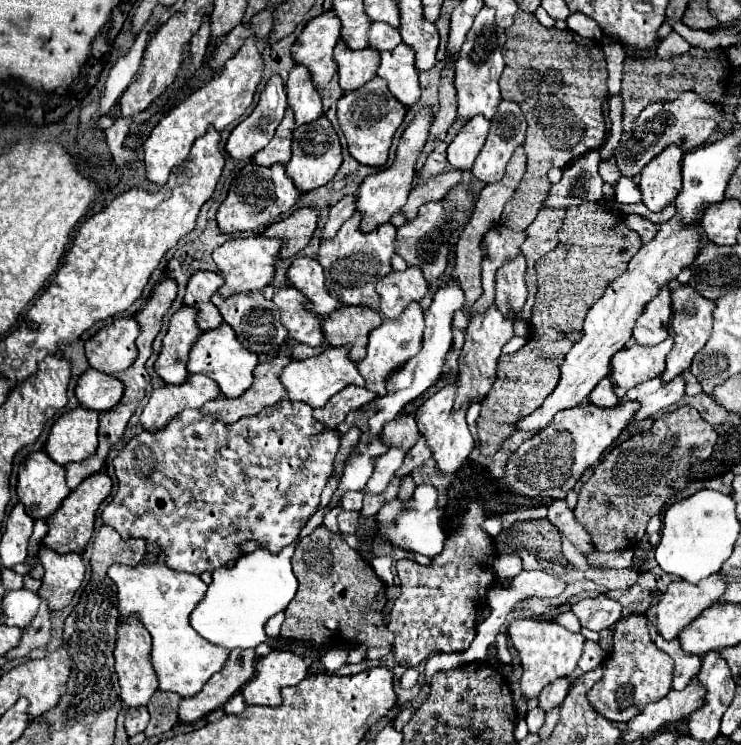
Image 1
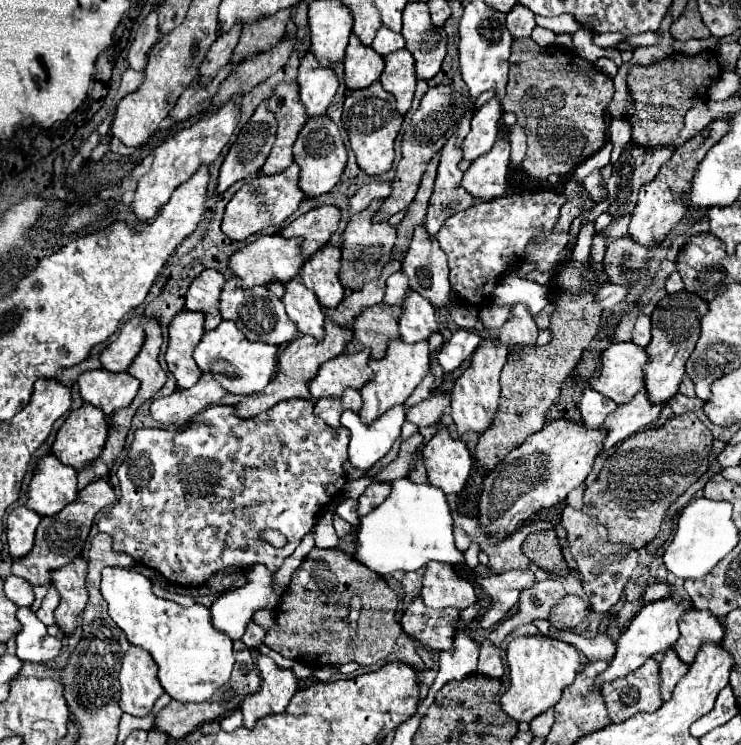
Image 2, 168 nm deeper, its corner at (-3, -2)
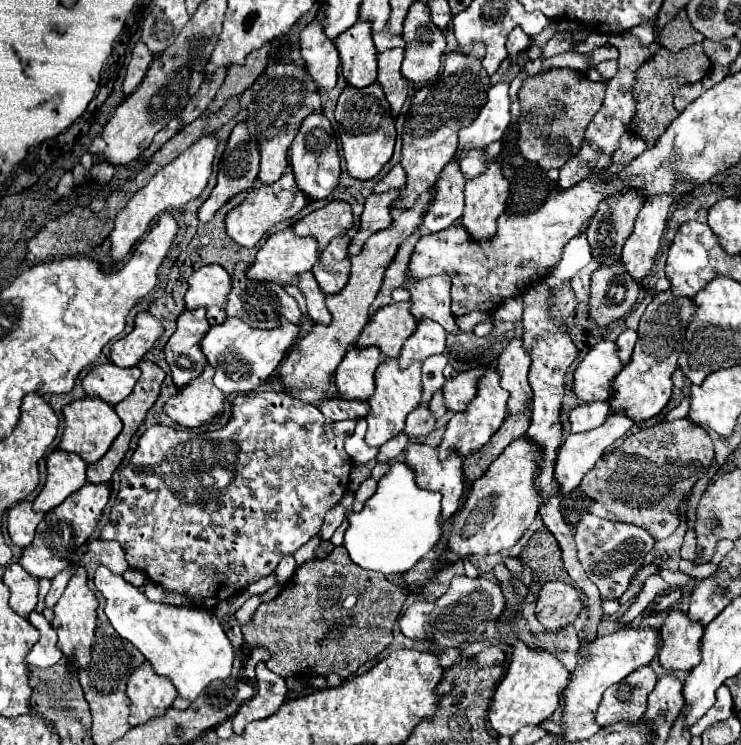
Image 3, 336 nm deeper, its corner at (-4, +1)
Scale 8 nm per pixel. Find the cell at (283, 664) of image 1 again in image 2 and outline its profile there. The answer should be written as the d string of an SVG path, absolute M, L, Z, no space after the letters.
M265 655L257 659L257 669L261 673L261 687L257 693L247 695L241 703L243 725L249 729L265 715L283 713L299 687L299 679L293 669L281 669Z

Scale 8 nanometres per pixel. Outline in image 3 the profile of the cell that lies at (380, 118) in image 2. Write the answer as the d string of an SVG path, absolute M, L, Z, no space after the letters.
M378 82L362 90L346 86L336 104L336 122L338 122L338 134L348 174L356 180L374 178L382 170L382 166L392 158L394 140L396 140L394 118L390 114L390 104L384 98L382 86Z

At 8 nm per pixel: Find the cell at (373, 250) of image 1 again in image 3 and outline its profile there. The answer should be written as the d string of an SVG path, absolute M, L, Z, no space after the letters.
M390 190L384 194L370 194L366 198L364 212L360 218L360 230L356 232L356 238L354 238L354 244L358 244L358 252L374 232L388 228L392 224L392 216L390 216L392 200L394 198Z

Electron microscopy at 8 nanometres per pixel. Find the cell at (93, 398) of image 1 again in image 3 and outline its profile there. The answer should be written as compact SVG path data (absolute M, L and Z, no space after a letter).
M112 362L94 366L84 378L82 388L88 396L96 396L108 404L118 404L126 396L130 396L134 384L140 378L140 370L136 366L132 368L120 368Z

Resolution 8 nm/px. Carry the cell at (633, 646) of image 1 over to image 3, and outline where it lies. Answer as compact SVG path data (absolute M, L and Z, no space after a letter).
M644 666L634 670L626 680L620 684L610 686L596 712L596 724L598 726L608 726L616 722L626 722L634 724L646 710L648 706L648 694L656 684L656 674L652 666Z

